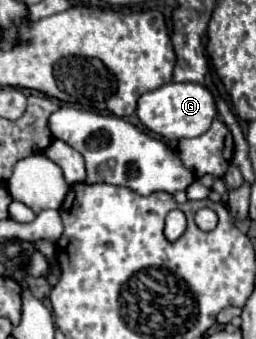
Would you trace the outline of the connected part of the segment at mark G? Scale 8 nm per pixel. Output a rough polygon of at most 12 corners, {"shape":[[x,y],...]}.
{"shape":[[197,83],[143,93],[141,125],[167,141],[199,137],[217,115]]}

